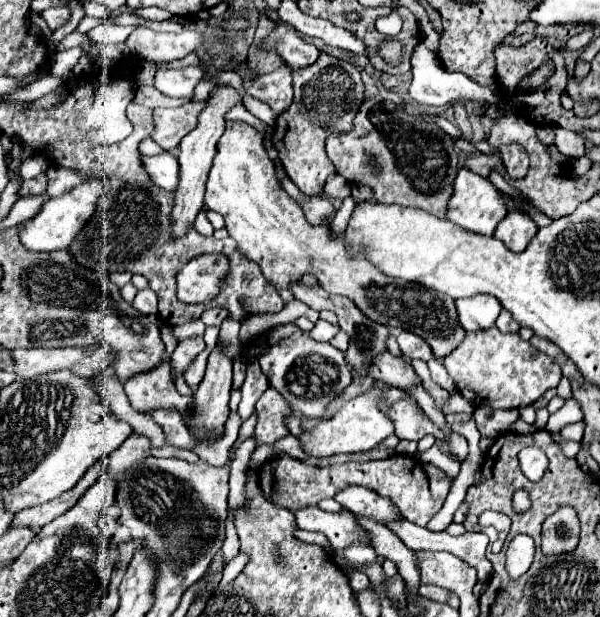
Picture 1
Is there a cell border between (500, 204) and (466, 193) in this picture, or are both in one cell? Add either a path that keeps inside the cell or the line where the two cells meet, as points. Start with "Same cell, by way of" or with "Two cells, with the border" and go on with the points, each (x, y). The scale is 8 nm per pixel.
Same cell, by way of (474, 188)

